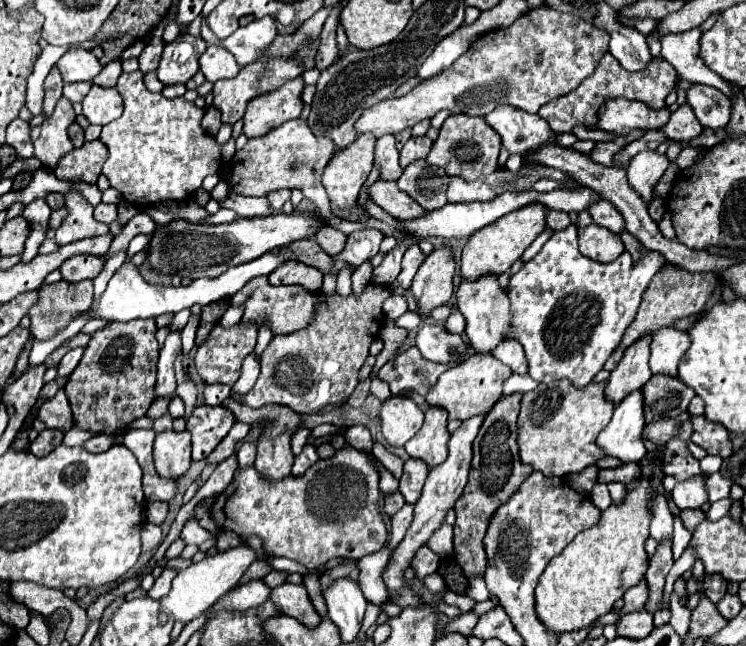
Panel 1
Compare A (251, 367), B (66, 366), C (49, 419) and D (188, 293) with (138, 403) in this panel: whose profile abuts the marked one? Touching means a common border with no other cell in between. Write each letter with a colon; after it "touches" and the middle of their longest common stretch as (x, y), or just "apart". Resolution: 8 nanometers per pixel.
A: apart
B: touches (78, 363)
C: touches (69, 405)
D: touches (132, 319)

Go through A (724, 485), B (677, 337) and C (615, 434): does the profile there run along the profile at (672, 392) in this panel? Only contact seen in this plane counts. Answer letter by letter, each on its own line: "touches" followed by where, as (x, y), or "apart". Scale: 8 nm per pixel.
A: apart
B: touches (666, 374)
C: touches (643, 407)

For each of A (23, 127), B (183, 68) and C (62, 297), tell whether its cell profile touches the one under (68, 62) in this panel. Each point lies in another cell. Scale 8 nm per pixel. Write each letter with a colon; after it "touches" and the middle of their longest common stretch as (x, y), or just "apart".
A: apart
B: apart
C: apart

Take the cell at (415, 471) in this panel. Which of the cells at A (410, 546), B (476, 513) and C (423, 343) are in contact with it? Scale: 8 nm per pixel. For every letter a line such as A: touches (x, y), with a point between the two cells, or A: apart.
A: touches (422, 487)
B: apart
C: apart

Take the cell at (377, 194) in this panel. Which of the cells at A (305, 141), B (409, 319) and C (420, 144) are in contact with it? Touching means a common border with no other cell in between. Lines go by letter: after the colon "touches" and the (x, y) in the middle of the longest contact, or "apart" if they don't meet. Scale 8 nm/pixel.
A: apart
B: apart
C: apart

